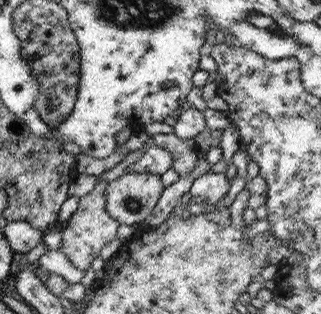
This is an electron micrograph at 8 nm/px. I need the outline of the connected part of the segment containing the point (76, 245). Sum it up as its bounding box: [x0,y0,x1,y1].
[59,178,119,270]

